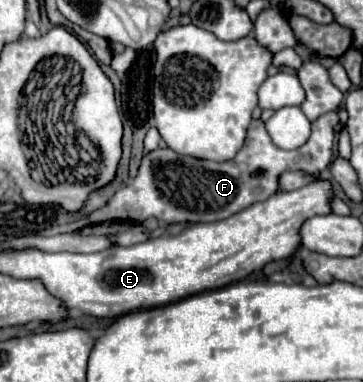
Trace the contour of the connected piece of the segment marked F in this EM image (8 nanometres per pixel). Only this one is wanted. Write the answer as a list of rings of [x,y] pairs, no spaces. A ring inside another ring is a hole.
[[[328,112],[312,122],[310,140],[296,150],[282,150],[272,144],[264,122],[252,120],[248,128],[248,136],[240,152],[234,160],[214,162],[200,160],[194,156],[182,156],[172,152],[172,148],[156,148],[144,154],[138,174],[124,184],[102,208],[92,212],[90,216],[82,216],[64,226],[56,226],[54,232],[76,232],[84,226],[94,226],[106,220],[120,222],[144,222],[148,218],[156,218],[164,224],[180,224],[180,222],[218,222],[224,220],[254,202],[266,200],[268,196],[278,192],[278,176],[290,170],[306,170],[310,174],[320,174],[332,162],[332,142],[334,142],[334,126],[338,124],[338,114]]]

